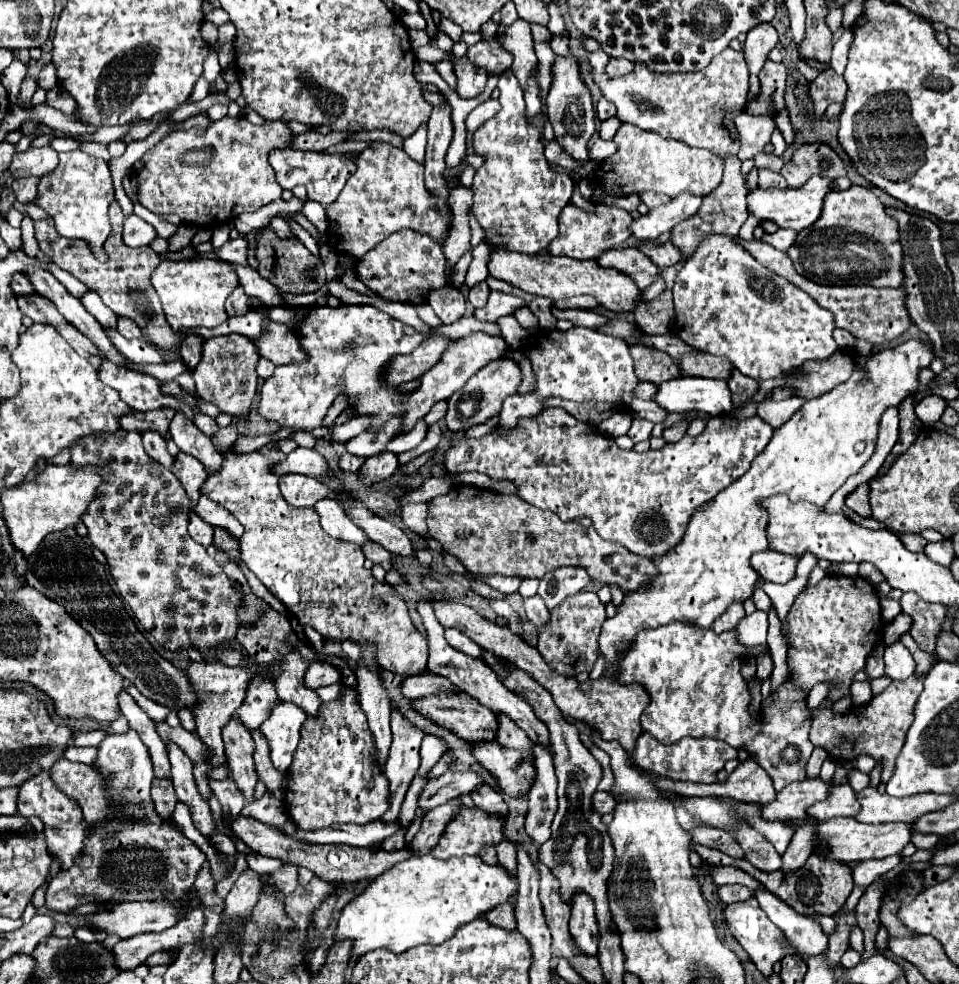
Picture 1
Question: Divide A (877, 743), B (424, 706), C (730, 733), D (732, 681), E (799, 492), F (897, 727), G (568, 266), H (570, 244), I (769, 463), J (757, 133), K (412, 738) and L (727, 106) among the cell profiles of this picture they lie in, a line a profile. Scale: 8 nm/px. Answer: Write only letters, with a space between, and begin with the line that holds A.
A F
B
C D
E I
G
H
J
K
L

